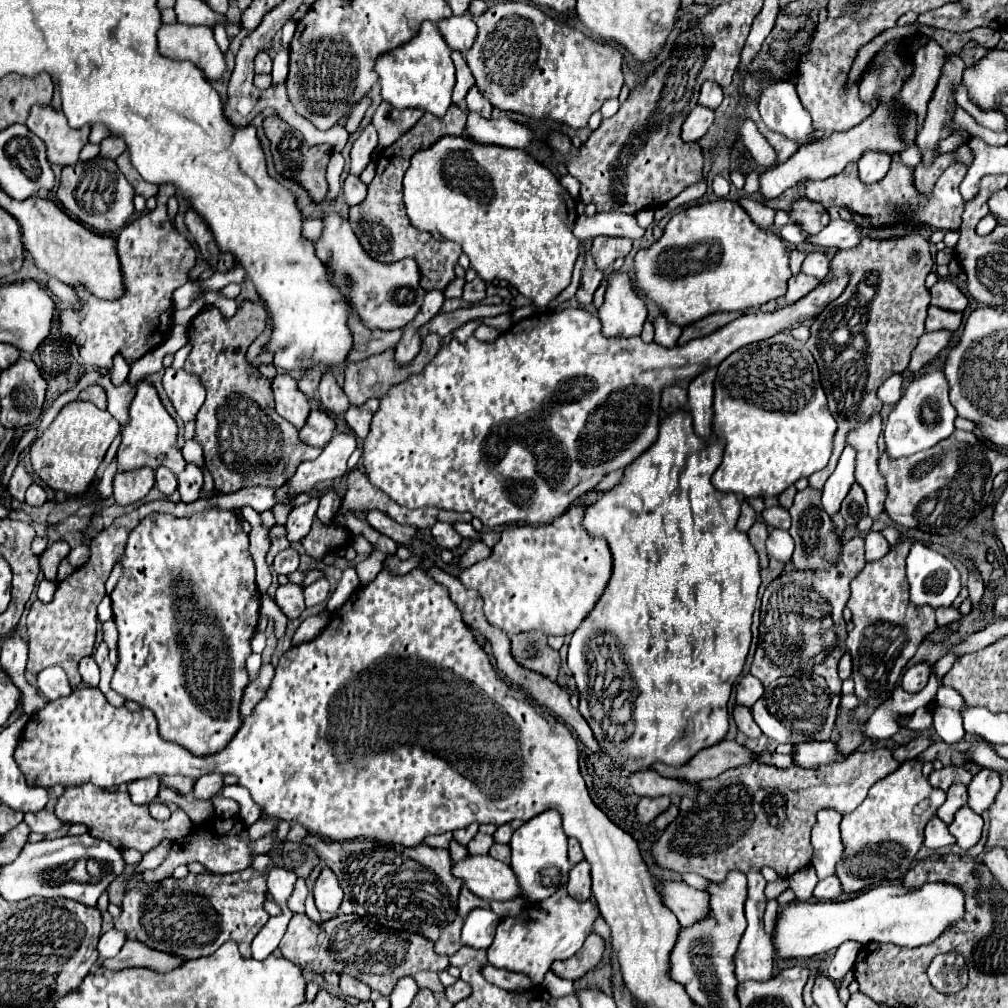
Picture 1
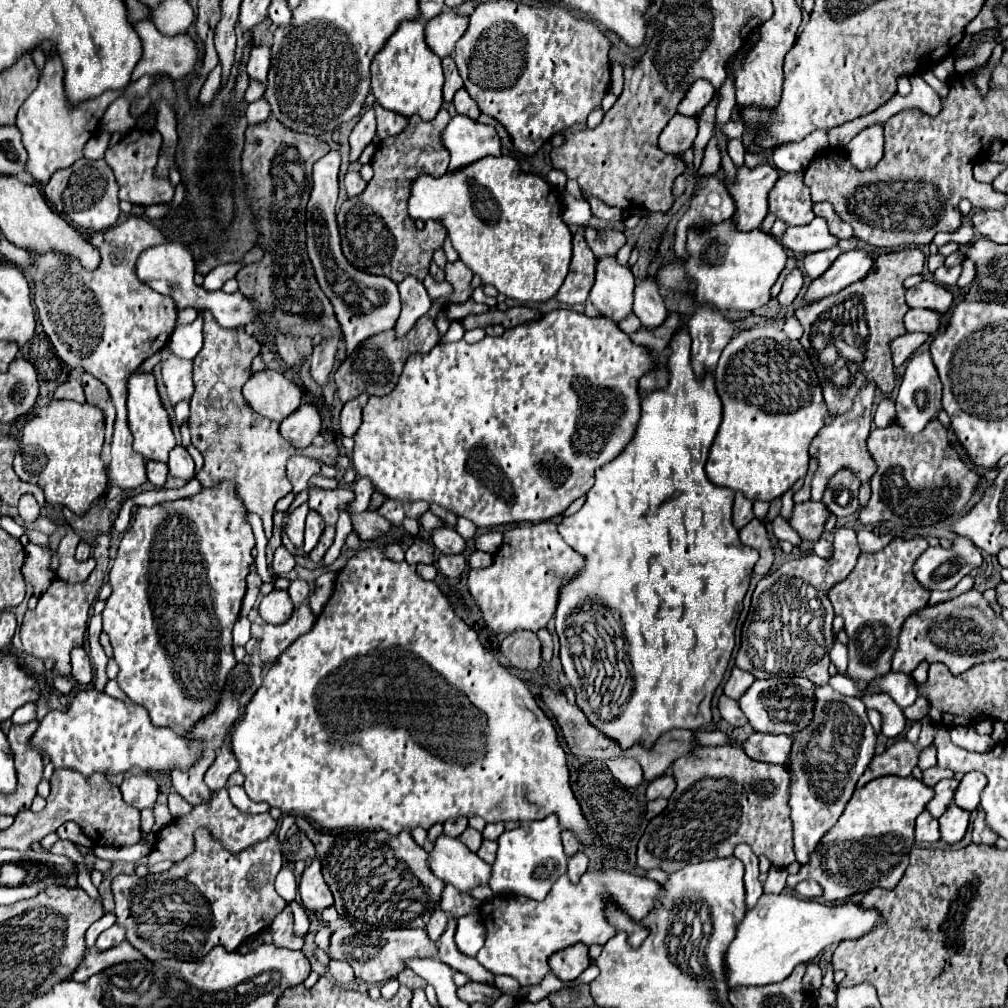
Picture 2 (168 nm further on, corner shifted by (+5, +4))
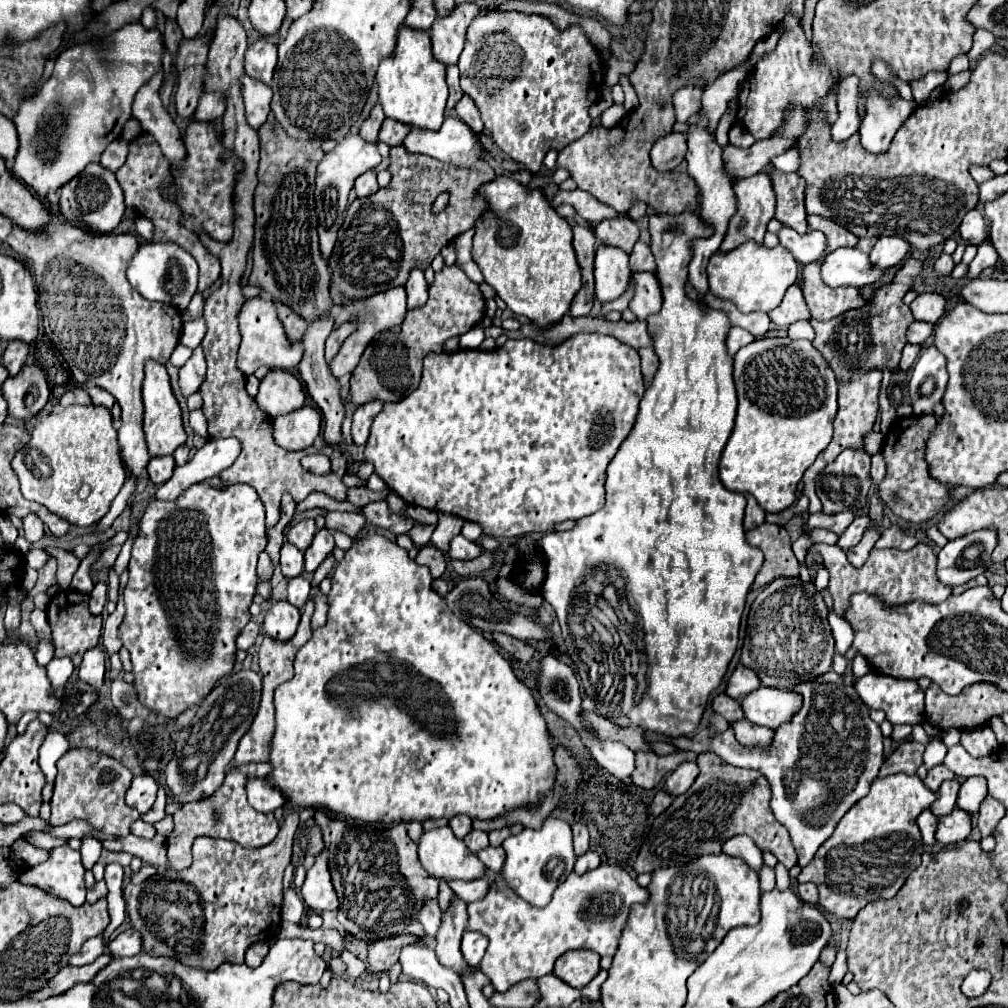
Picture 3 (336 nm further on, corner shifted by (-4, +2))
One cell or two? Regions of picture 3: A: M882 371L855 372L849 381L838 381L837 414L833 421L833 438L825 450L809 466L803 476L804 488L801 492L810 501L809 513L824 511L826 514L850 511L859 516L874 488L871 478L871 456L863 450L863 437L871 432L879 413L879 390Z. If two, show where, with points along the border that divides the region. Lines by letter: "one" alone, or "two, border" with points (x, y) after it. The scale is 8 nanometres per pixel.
A: two, border (862, 449), (852, 446), (844, 449), (815, 476), (815, 495), (821, 503), (822, 510)

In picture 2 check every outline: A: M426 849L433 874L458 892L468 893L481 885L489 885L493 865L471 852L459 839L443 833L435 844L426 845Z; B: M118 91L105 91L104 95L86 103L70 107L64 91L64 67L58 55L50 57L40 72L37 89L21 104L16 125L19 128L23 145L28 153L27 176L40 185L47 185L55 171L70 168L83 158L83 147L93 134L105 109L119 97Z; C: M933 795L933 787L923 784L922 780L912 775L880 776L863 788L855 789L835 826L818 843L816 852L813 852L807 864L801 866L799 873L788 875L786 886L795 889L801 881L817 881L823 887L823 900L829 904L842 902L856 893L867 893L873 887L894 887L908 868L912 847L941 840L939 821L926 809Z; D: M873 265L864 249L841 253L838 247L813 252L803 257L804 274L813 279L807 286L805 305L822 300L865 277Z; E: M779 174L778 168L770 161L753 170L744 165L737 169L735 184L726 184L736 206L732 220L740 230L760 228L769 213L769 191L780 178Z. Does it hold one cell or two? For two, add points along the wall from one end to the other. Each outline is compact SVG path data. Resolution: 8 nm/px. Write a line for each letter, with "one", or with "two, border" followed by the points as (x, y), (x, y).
A: one
B: one
C: two, border (925, 808), (915, 818), (914, 838), (916, 843)
D: two, border (841, 254), (825, 271), (813, 279)
E: one

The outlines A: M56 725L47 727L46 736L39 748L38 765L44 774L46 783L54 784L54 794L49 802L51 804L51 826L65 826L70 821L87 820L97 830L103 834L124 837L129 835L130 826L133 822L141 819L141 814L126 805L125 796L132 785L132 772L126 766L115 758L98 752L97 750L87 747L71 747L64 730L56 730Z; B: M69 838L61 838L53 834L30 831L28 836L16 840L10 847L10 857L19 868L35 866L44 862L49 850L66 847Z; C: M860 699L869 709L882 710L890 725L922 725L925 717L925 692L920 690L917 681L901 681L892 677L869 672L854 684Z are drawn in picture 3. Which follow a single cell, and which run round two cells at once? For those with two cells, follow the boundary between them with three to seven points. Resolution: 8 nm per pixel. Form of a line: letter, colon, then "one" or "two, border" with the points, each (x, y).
A: two, border (71, 748), (57, 760), (53, 783)
B: two, border (26, 837), (32, 844), (48, 851)
C: one

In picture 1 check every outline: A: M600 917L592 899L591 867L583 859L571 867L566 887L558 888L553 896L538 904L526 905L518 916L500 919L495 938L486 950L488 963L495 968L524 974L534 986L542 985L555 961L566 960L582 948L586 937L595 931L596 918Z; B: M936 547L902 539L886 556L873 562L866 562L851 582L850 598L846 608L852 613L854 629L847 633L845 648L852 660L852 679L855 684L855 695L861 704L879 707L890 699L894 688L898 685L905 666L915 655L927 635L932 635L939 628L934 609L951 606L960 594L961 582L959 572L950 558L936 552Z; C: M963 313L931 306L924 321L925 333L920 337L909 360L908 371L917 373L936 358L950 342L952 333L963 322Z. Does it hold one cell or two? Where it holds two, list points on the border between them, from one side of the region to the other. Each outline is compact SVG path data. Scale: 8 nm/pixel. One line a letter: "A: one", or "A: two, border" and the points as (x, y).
A: two, border (565, 887), (575, 899), (584, 900), (591, 898)
B: two, border (913, 541), (905, 559), (909, 599), (918, 606), (926, 605), (933, 609)
C: two, border (925, 332), (938, 329), (947, 329), (953, 332)

